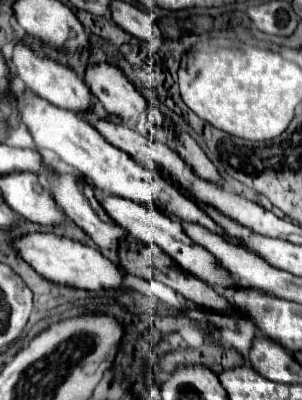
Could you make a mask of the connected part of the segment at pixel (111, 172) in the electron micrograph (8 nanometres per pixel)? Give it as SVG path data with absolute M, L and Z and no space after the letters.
M23 91L23 121L29 127L37 147L53 151L63 163L71 165L83 177L87 177L87 181L101 193L125 197L125 199L131 199L141 205L155 205L157 209L163 209L165 213L171 213L173 217L179 217L179 221L183 221L183 223L201 225L201 227L209 229L211 233L223 237L227 243L247 249L241 239L229 237L221 225L217 225L195 201L187 199L179 189L175 189L173 183L167 183L167 179L163 179L163 175L137 163L131 155L123 153L121 149L115 149L111 143L107 143L101 137L101 133L91 123L77 117L75 113L59 109L59 107L51 105L49 101L43 101L41 97L35 97L35 93L31 93L31 91Z

